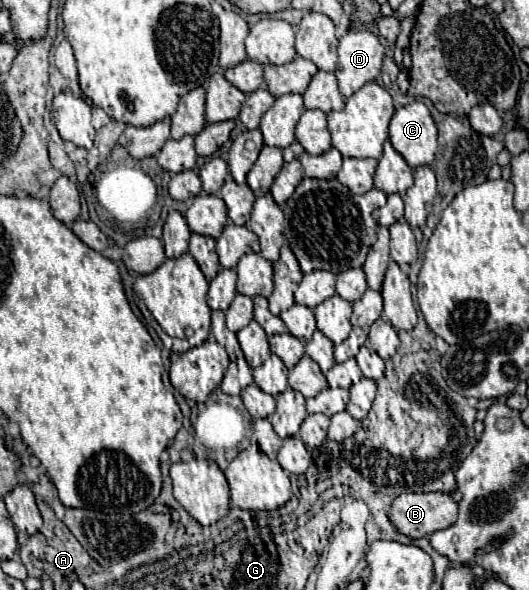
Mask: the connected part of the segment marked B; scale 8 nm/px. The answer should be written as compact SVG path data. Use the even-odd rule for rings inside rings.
M403 493L393 501L389 519L409 539L429 537L457 519L457 501L447 493Z

